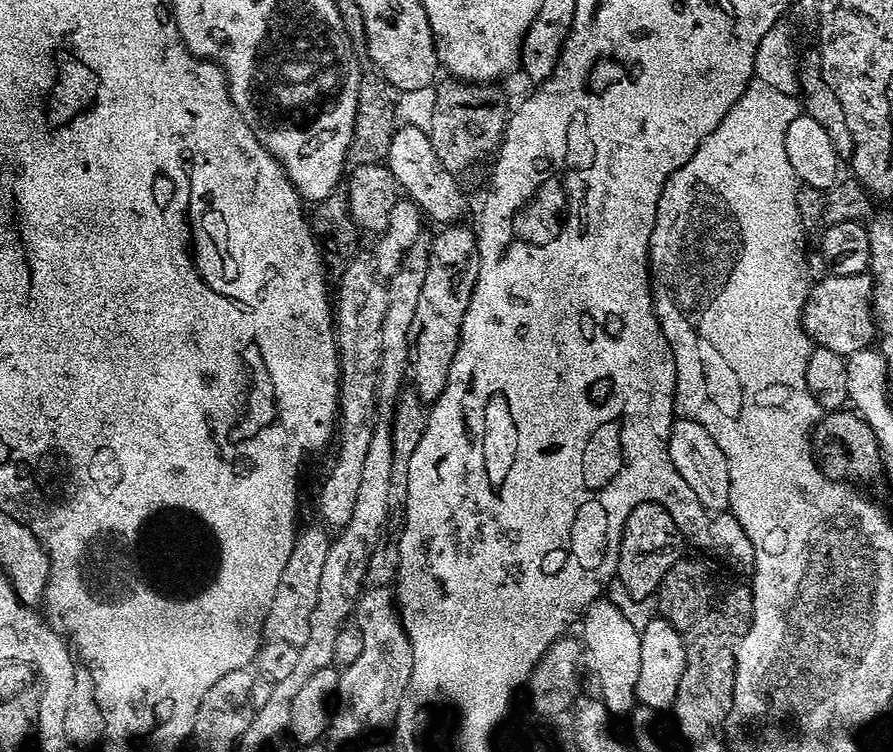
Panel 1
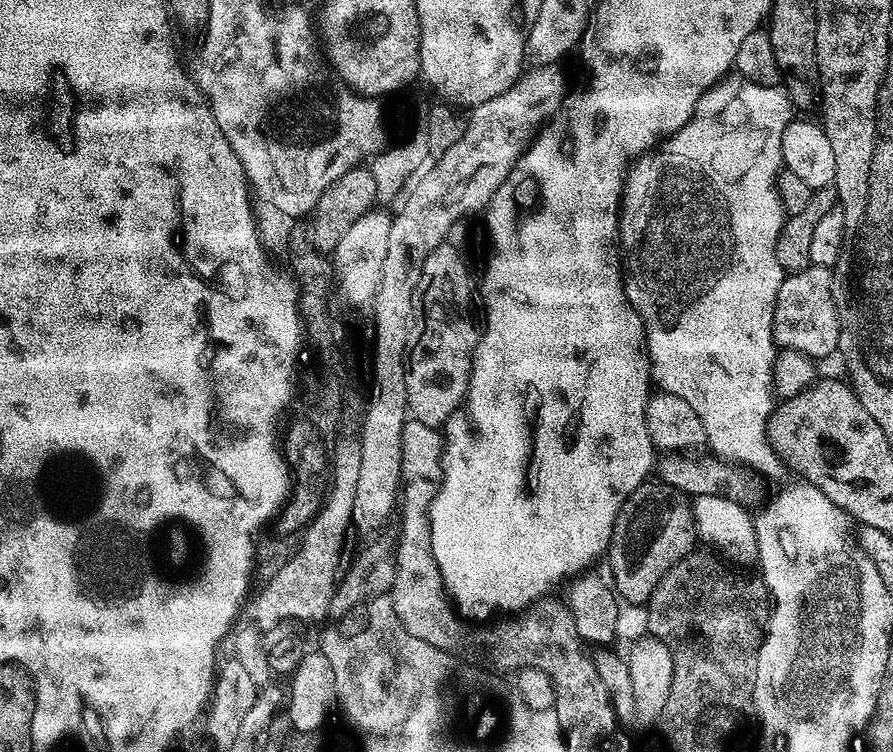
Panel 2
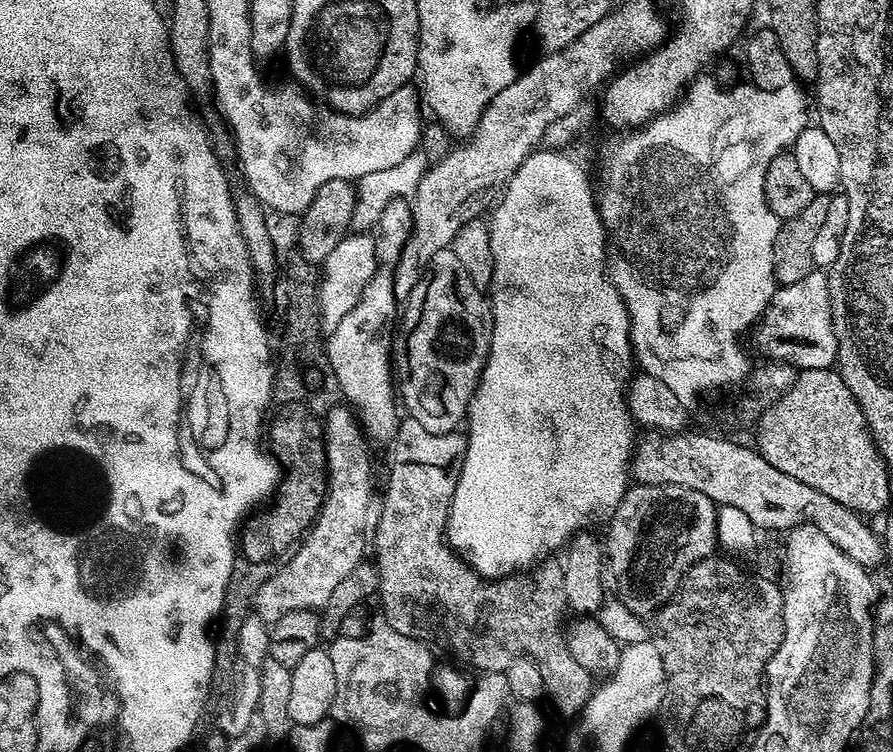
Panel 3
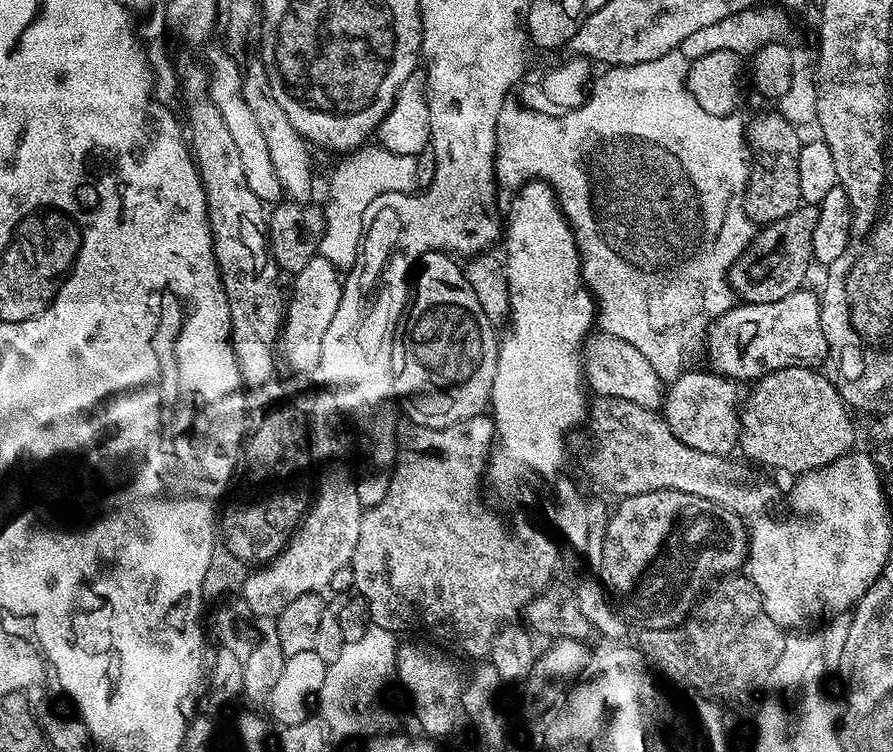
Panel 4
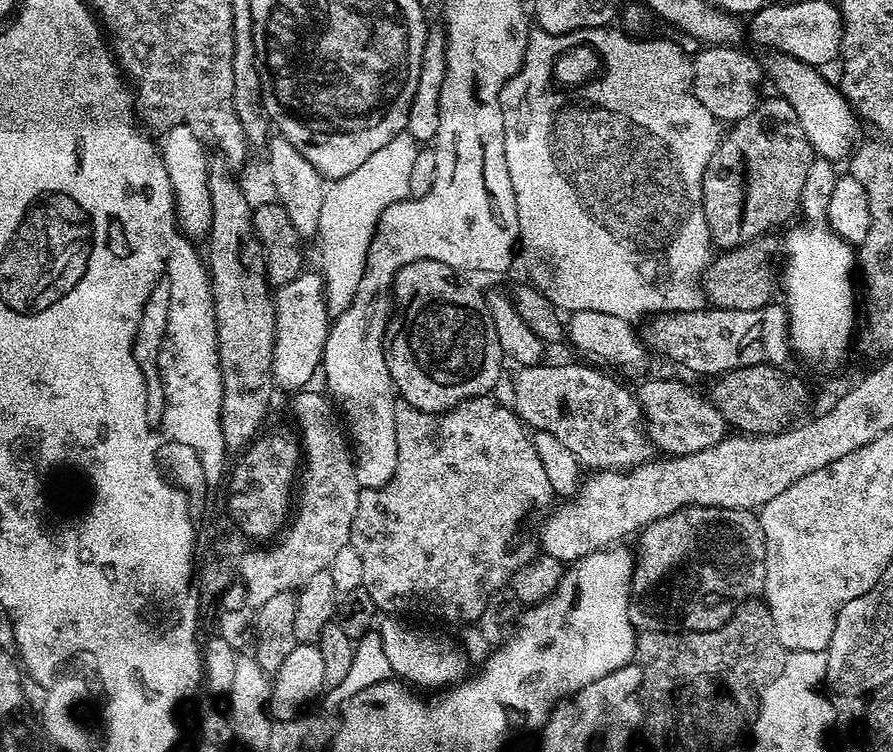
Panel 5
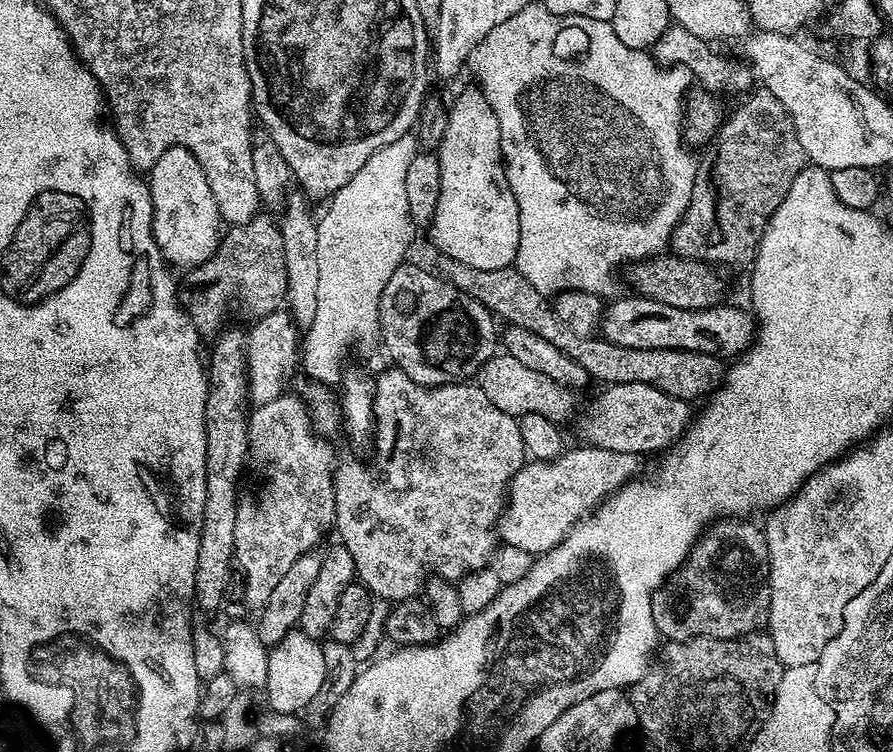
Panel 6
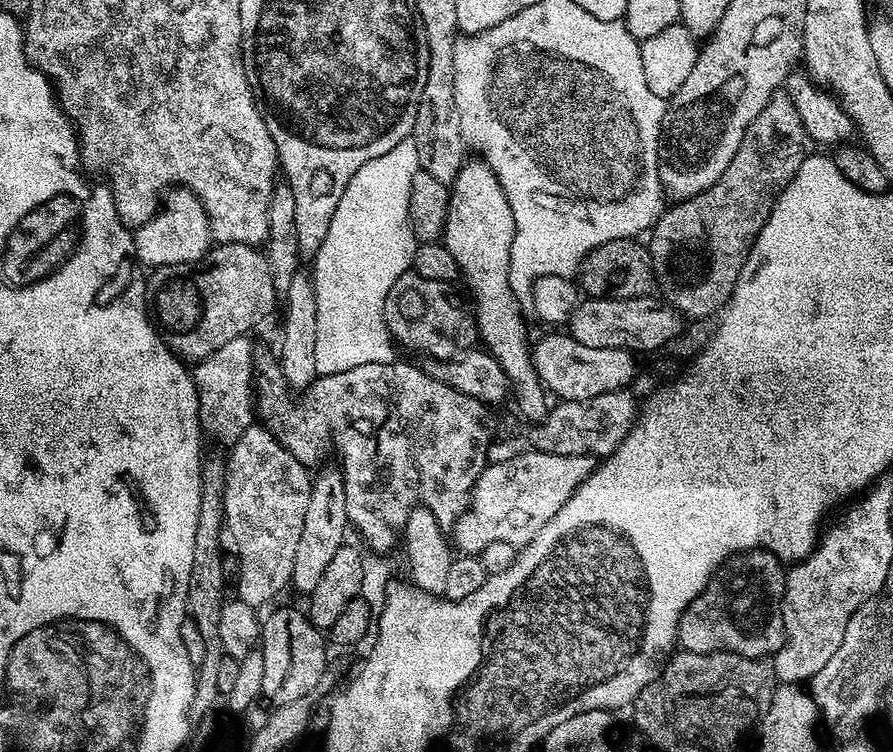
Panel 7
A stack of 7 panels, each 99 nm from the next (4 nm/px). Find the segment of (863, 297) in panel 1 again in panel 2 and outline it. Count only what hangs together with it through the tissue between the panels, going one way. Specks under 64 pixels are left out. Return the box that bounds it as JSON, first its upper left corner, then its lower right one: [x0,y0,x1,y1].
[774,264,840,358]

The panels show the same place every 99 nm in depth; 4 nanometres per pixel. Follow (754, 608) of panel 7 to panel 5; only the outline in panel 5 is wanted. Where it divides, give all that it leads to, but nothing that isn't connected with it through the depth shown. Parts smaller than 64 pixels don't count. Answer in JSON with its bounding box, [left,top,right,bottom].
[628,504,766,632]

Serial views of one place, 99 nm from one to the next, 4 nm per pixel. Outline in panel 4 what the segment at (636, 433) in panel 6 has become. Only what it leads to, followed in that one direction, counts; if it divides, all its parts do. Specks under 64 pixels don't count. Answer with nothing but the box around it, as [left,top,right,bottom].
[663,371,742,456]

